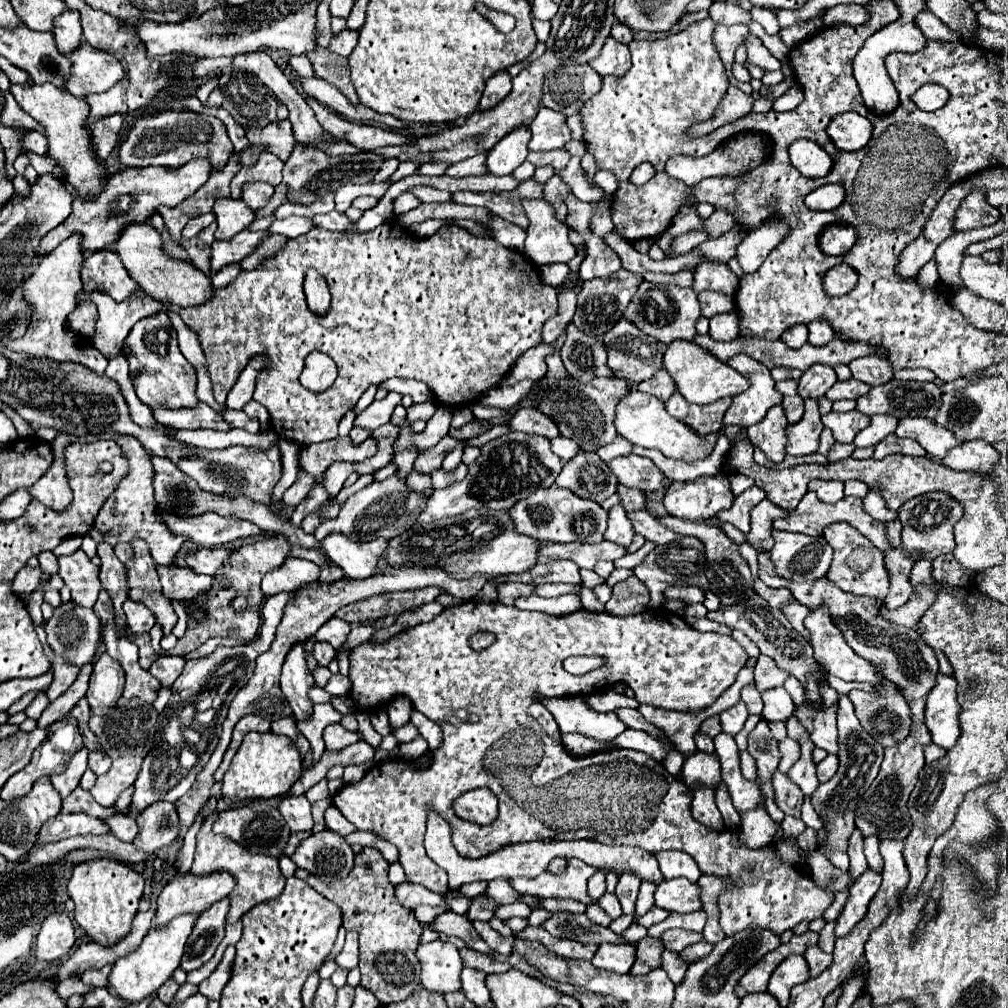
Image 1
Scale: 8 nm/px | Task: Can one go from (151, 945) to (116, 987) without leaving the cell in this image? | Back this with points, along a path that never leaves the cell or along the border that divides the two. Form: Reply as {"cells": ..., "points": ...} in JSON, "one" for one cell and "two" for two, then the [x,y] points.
{"cells":"one","points":[[131,964]]}

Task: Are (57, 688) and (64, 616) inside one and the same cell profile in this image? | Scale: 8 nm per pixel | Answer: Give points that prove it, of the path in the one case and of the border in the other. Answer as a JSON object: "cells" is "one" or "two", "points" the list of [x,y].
{"cells":"two","points":[[45,627],[50,648],[57,655],[71,660],[80,667]]}

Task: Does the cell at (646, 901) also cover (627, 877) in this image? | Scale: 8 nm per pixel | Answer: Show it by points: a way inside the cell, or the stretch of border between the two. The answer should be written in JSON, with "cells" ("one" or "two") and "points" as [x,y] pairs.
{"cells":"two","points":[[634,917],[635,903],[637,900],[639,887],[641,887],[643,881]]}

